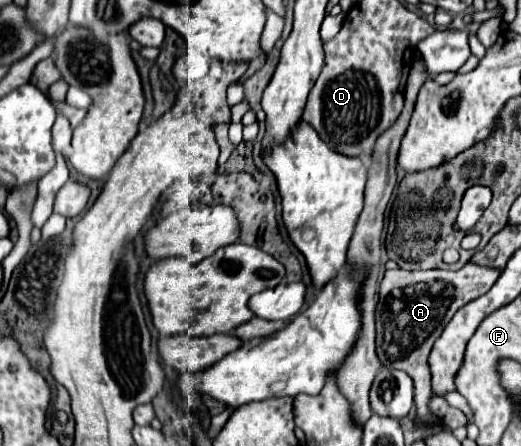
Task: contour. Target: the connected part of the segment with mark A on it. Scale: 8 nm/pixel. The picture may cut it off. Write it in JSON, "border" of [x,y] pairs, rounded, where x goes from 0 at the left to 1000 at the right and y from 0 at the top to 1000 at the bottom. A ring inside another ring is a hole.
{"border":[[[894,590],[883,608],[741,608],[729,635],[729,670],[722,684],[722,796],[745,827],[779,832],[795,854],[795,908],[798,935],[795,953],[837,953],[841,935],[825,922],[821,904],[829,895],[825,872],[825,823],[818,814],[833,760],[848,747],[856,724],[871,702],[914,666],[929,661],[956,626],[956,603],[917,599]]]}

